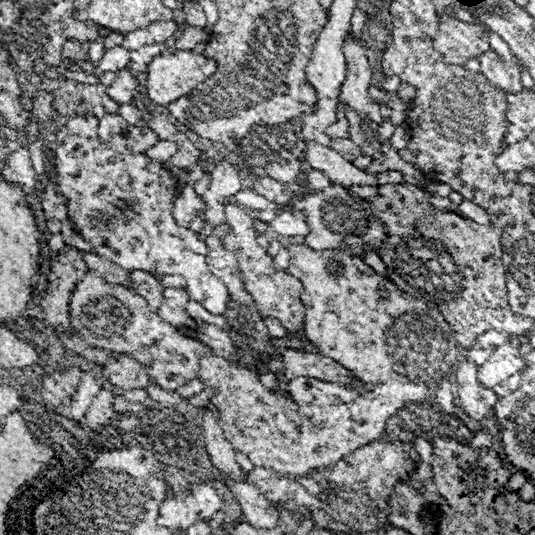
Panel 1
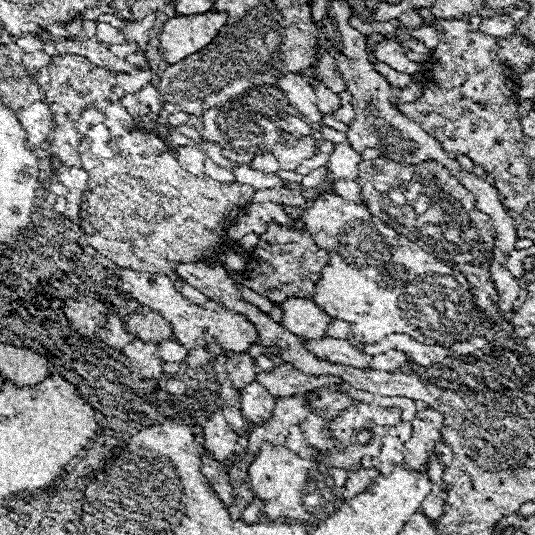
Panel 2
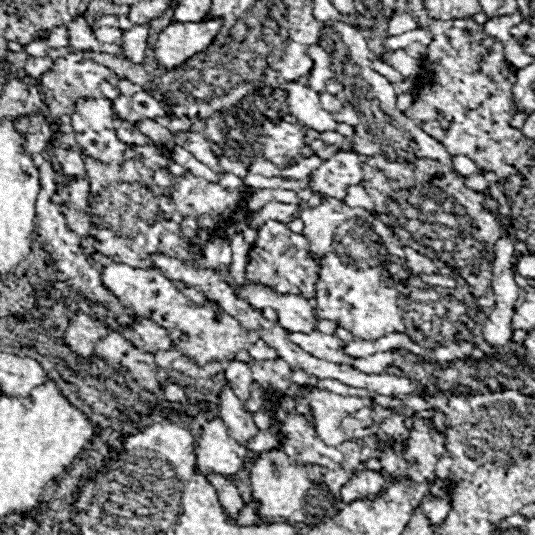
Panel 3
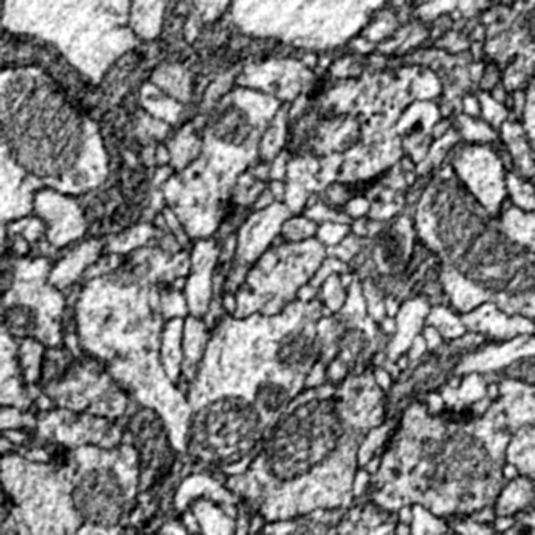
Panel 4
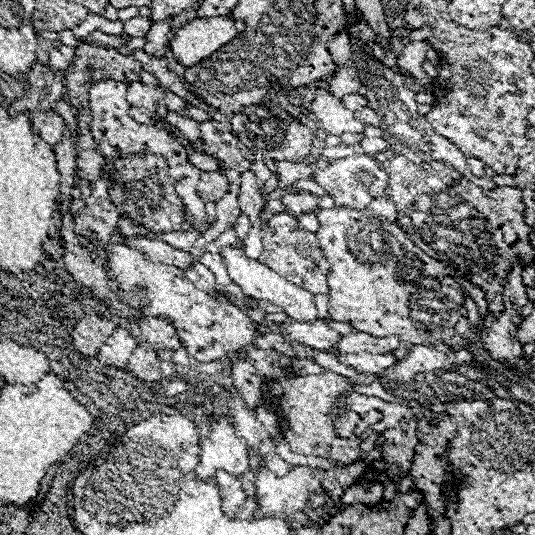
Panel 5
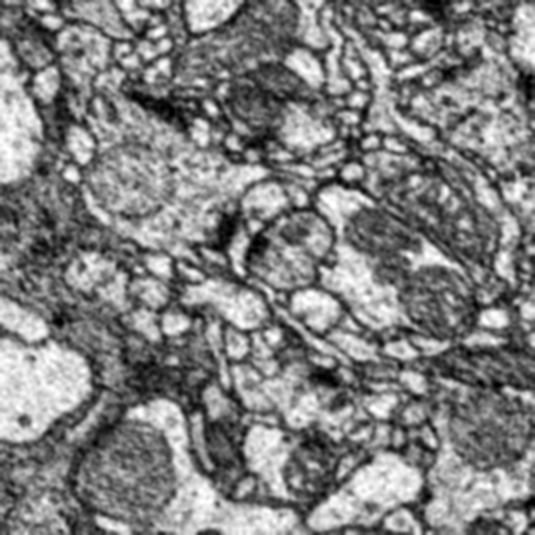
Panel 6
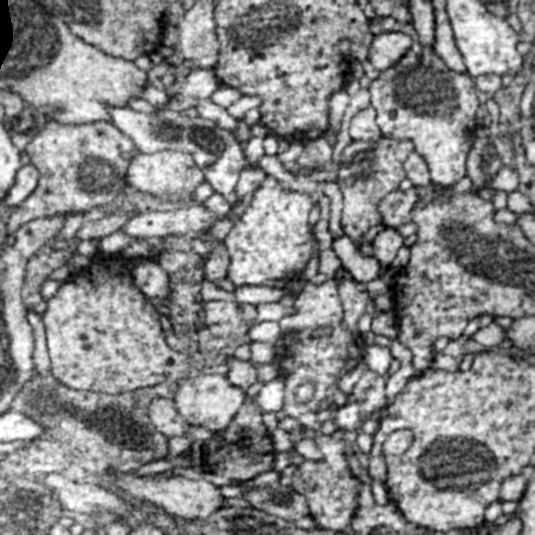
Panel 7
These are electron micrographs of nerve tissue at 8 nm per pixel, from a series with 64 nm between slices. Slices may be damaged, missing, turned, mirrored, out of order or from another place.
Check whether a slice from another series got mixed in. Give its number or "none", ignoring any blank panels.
7

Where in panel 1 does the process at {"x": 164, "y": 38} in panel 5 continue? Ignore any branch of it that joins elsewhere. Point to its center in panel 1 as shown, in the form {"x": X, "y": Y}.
{"x": 122, "y": 91}

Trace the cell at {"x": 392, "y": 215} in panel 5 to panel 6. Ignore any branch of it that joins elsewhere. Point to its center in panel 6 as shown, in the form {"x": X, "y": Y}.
{"x": 353, "y": 172}

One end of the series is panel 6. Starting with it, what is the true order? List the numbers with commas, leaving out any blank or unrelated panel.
6, 2, 3, 5, 4, 1

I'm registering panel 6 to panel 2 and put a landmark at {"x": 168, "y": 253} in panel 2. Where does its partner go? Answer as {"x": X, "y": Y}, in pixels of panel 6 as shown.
{"x": 172, "y": 229}

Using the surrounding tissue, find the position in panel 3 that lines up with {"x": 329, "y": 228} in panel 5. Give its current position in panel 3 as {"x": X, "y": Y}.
{"x": 314, "y": 231}

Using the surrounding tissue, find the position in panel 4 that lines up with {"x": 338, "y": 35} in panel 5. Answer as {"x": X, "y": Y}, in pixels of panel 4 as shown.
{"x": 497, "y": 315}

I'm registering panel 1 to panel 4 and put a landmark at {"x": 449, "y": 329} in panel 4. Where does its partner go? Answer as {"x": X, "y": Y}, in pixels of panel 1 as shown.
{"x": 328, "y": 114}

